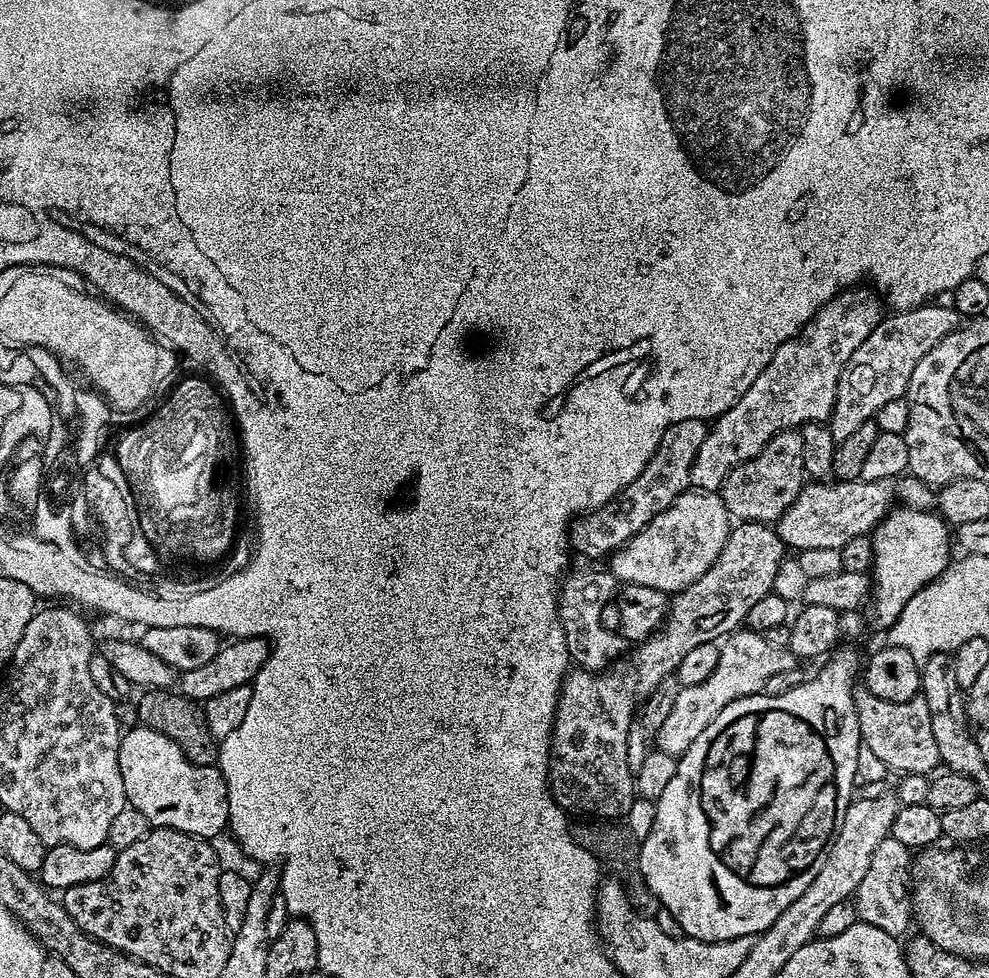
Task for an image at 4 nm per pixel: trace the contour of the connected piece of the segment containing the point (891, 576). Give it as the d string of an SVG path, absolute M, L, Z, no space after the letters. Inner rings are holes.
M932 510L903 511L897 516L885 516L870 533L873 546L870 606L881 630L889 629L910 598L938 579L954 559L954 536L943 516Z

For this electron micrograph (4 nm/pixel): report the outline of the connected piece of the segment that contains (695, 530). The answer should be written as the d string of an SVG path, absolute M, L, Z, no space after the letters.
M683 492L662 514L612 553L610 571L621 585L650 586L675 594L690 586L690 582L698 582L710 570L718 554L722 554L729 531L730 517L716 492Z

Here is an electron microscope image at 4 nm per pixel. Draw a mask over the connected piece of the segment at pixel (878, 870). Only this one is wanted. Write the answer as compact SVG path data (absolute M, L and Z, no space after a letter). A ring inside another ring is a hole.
M891 835L878 842L878 850L874 850L874 858L870 858L870 870L866 870L866 878L862 878L862 882L856 887L854 903L857 917L863 923L878 926L878 930L886 930L886 934L900 938L909 931L908 927L913 927L910 850L902 846L902 842L898 842Z

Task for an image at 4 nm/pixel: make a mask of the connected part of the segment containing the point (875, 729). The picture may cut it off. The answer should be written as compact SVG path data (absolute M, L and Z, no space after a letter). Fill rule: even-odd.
M860 686L852 697L860 723L860 739L867 755L869 752L878 763L893 768L896 774L909 772L928 776L941 767L938 742L934 742L934 730L930 727L930 706L926 706L923 695L906 702L886 702L874 698L868 688Z

